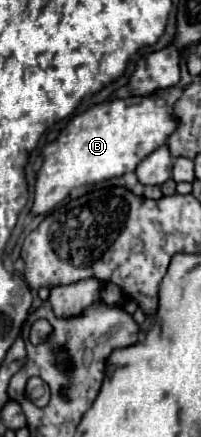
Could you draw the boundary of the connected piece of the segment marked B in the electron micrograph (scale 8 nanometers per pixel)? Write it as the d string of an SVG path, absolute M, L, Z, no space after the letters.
M153 97L113 99L71 117L59 137L41 149L43 167L37 175L31 215L49 213L75 187L101 183L121 177L127 171L135 171L139 161L161 147L175 127L177 121L171 117L167 107L159 107Z

